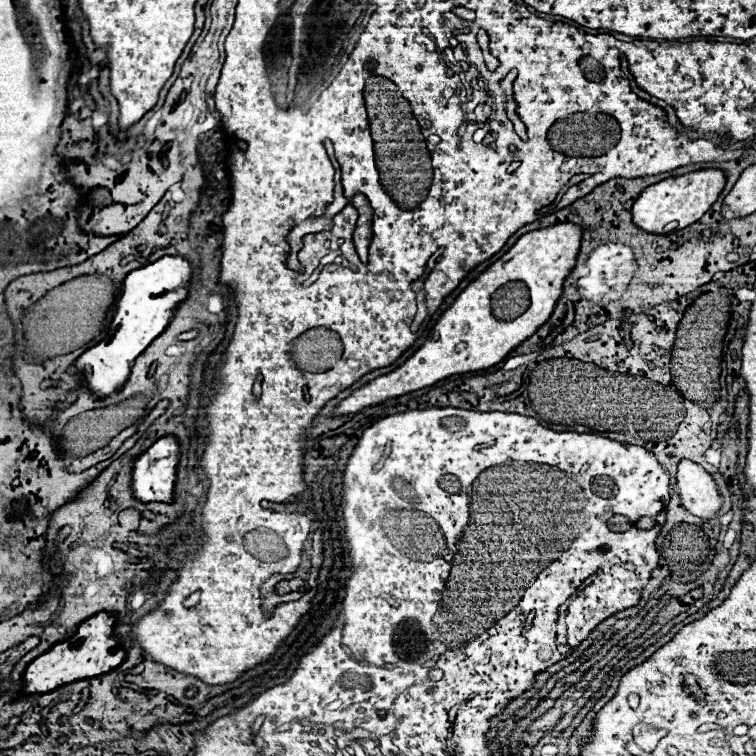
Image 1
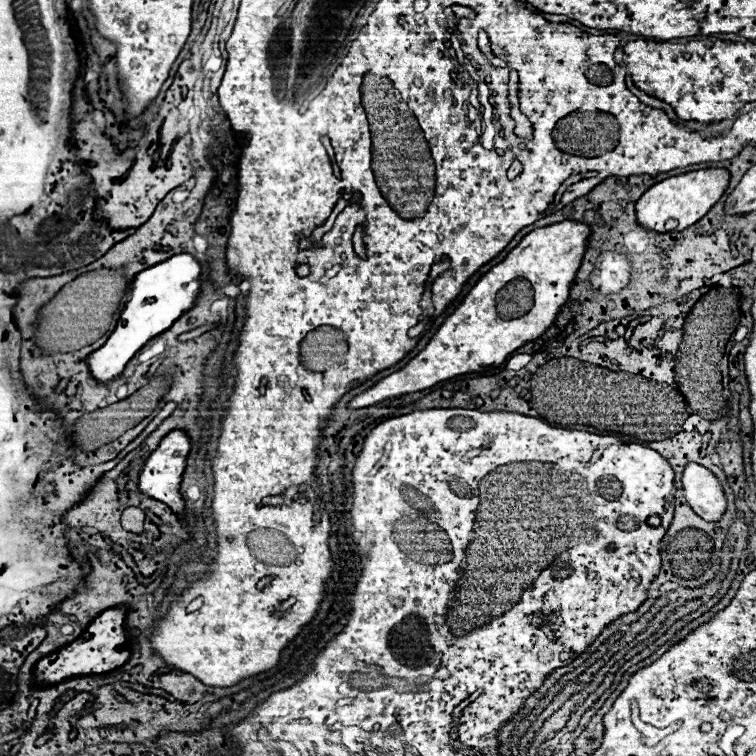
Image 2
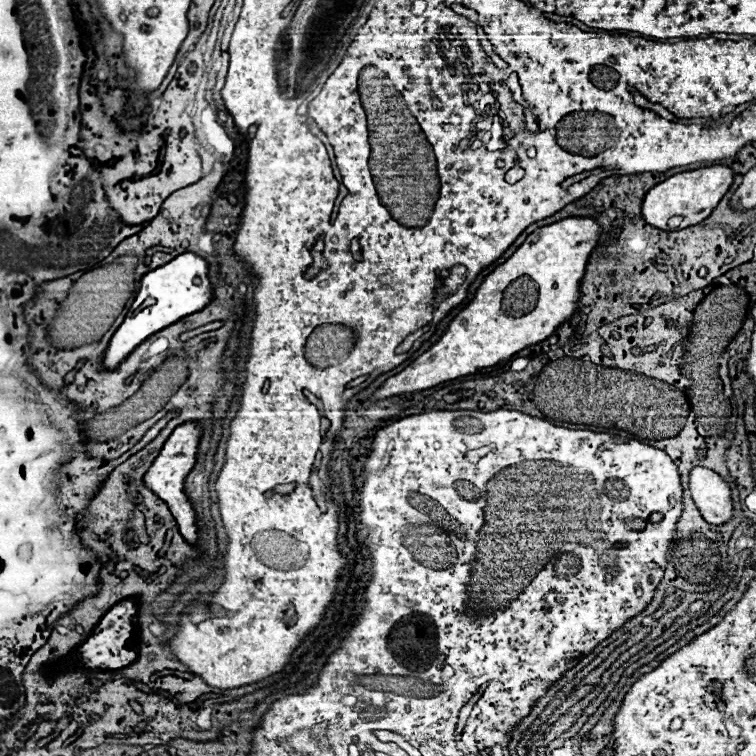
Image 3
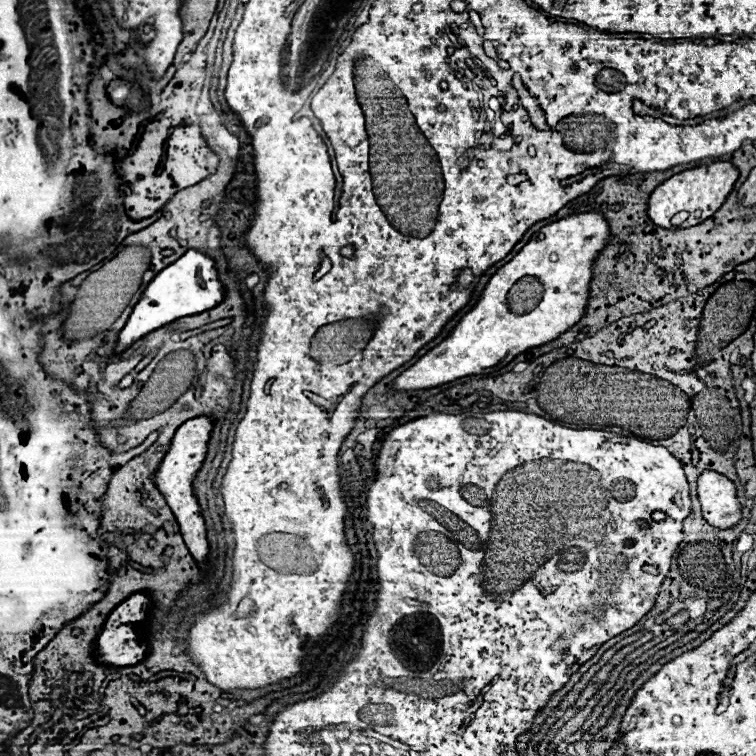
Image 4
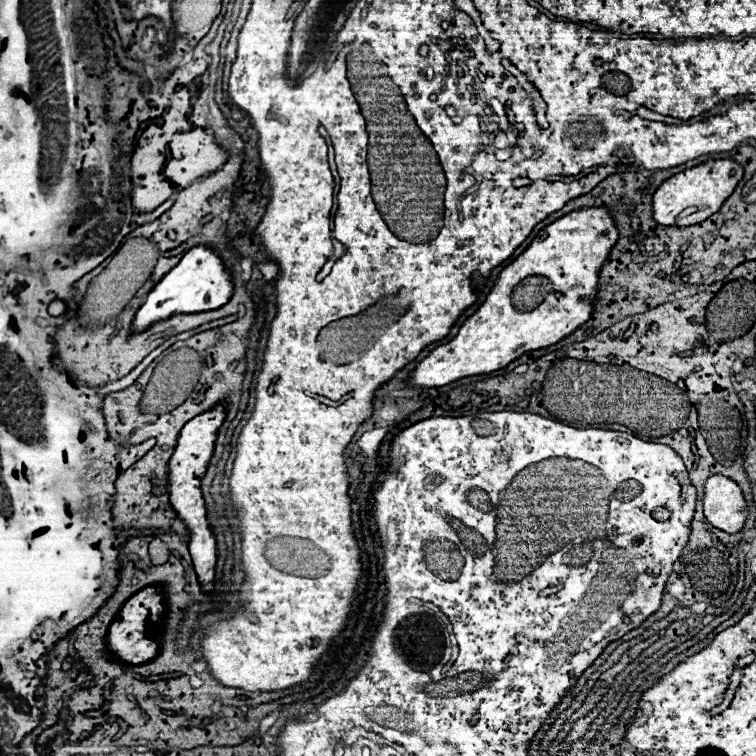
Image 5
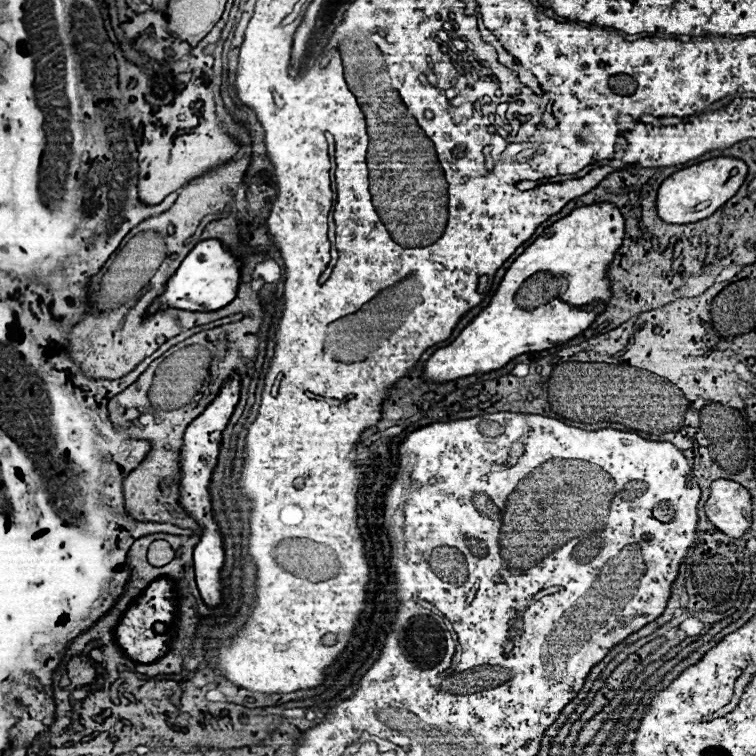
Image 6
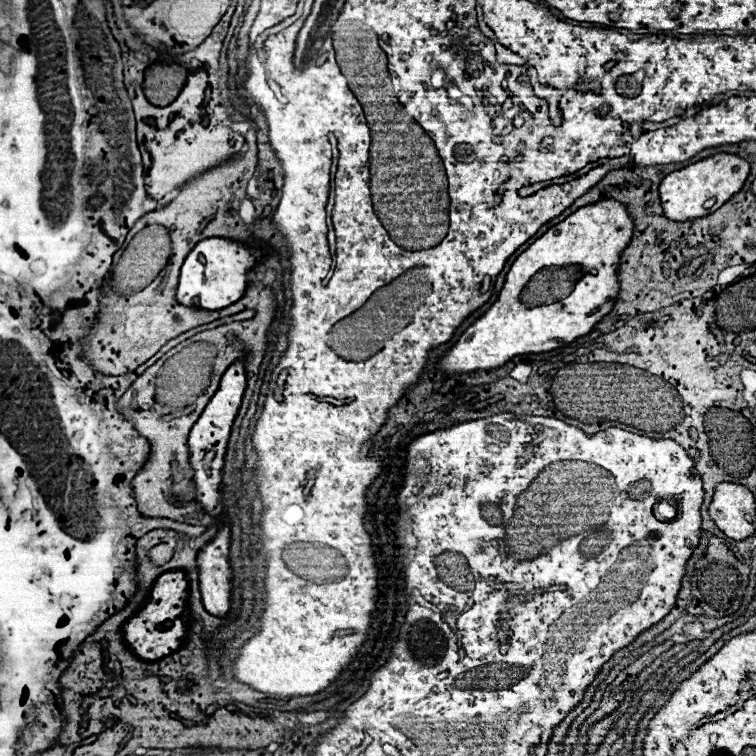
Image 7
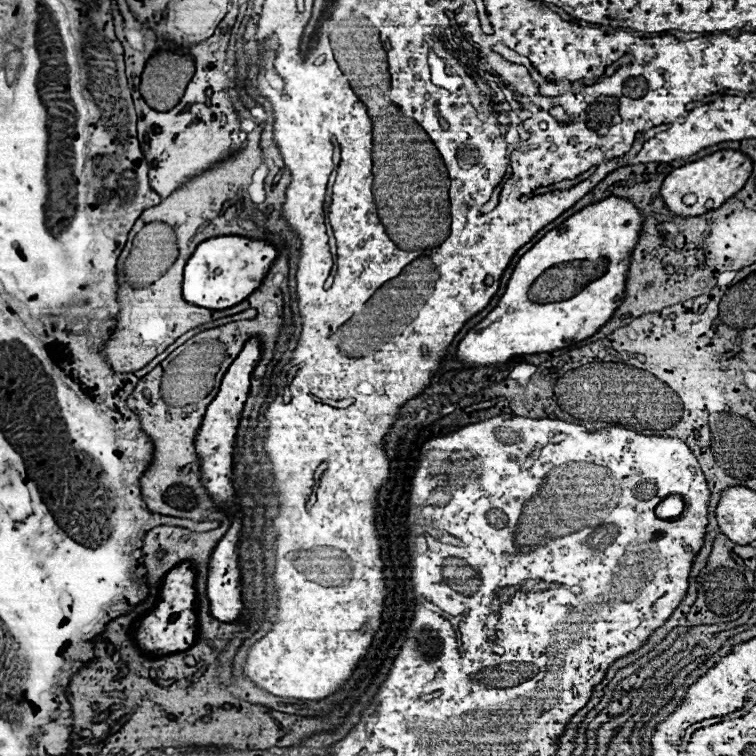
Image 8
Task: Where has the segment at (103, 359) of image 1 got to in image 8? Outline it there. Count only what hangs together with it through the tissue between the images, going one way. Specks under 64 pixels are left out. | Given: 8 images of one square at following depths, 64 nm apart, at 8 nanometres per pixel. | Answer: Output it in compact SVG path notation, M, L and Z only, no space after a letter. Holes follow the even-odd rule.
M220 236L204 240L184 268L182 296L186 302L208 308L226 310L246 300L256 288L262 286L268 270L278 258L278 250L272 242L244 236Z

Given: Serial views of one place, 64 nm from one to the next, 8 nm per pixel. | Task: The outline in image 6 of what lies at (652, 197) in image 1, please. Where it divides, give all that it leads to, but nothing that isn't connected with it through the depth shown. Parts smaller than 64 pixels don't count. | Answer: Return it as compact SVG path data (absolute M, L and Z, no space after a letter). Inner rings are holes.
M718 156L718 158L710 158L704 160L700 164L694 164L690 168L678 170L674 174L670 174L658 190L658 216L668 222L668 224L690 224L690 222L698 222L704 220L708 216L712 216L722 204L726 204L736 192L738 188L744 184L748 174L748 166L738 160L738 158L730 158L730 156ZM702 202L710 202L708 208L704 210L694 210L698 204Z

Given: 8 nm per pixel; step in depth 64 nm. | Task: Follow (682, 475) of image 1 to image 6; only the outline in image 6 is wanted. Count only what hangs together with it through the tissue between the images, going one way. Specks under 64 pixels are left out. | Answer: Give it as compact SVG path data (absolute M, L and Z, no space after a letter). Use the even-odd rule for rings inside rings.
M732 480L712 482L704 510L708 520L730 538L742 538L752 526L750 492Z

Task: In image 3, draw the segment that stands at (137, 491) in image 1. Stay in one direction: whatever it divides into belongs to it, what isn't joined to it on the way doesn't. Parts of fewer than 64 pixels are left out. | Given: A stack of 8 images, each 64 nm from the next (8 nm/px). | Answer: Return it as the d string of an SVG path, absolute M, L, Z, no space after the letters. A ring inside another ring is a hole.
M186 422L186 424L180 424L172 436L166 440L164 448L160 450L156 462L152 464L152 468L148 470L148 474L144 476L144 484L148 488L152 488L152 492L156 492L156 496L160 496L170 512L174 514L178 526L180 526L180 534L184 536L184 540L190 544L190 546L198 546L198 526L196 526L196 514L194 514L194 508L186 496L186 476L190 474L190 470L194 468L196 464L196 454L198 454L198 444L200 444L200 438L202 438L202 428L198 422Z

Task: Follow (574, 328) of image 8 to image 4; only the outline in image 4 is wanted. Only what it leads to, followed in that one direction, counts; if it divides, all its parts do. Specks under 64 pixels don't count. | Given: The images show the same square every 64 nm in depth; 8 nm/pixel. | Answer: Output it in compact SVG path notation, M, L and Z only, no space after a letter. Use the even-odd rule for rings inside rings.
M600 212L570 214L558 222L552 222L540 230L540 238L532 238L508 264L504 264L488 282L478 304L458 322L454 332L422 356L414 366L402 372L394 388L418 390L440 386L464 376L482 374L486 368L512 362L518 354L530 348L544 346L570 330L586 314L592 266L600 252L610 242L610 226ZM520 276L540 276L546 284L544 300L528 314L516 316L506 306L508 288Z

